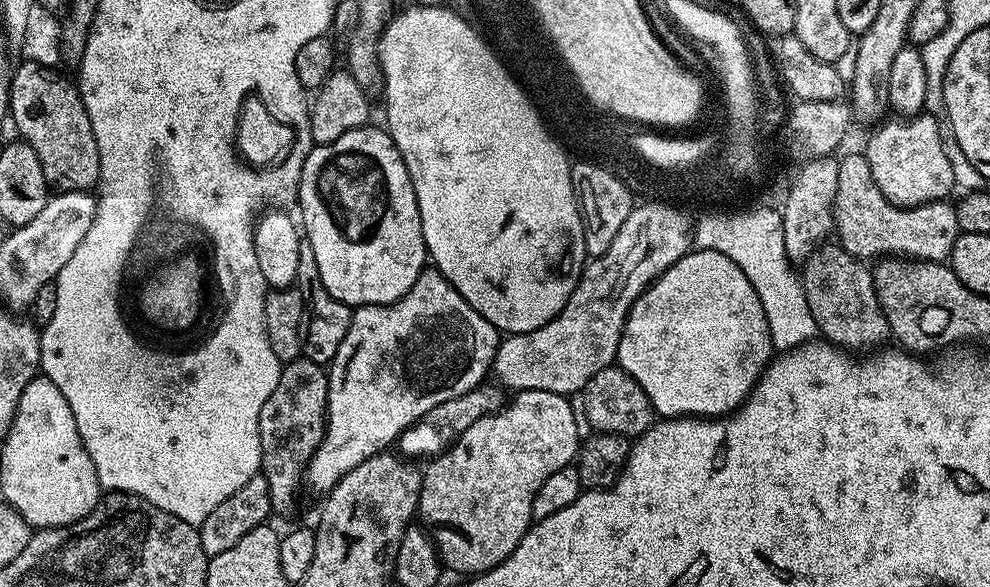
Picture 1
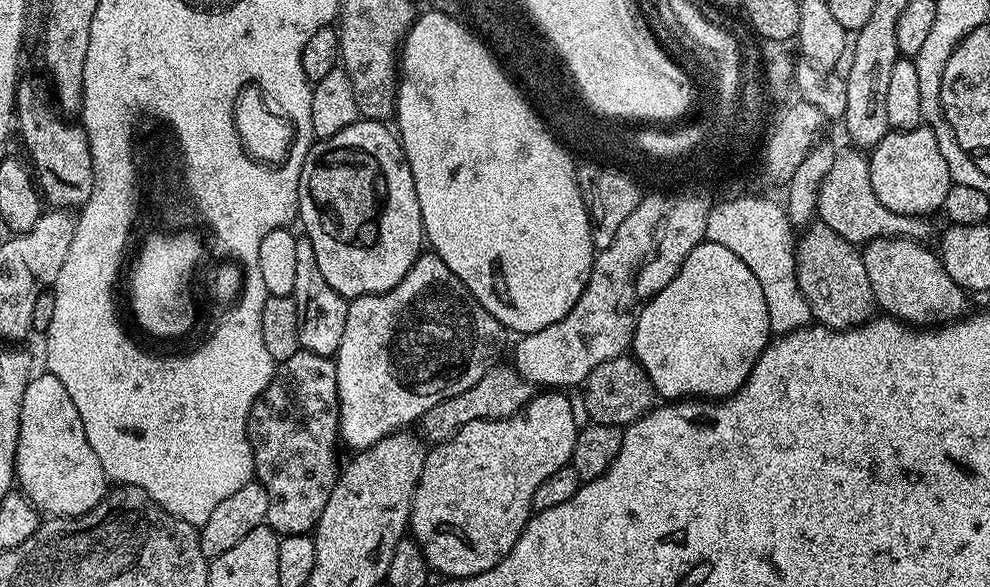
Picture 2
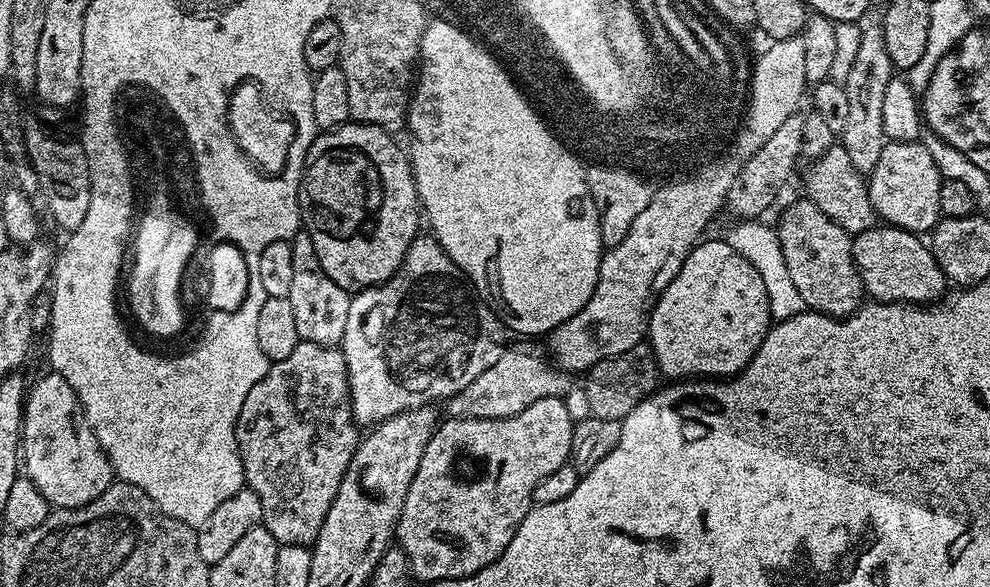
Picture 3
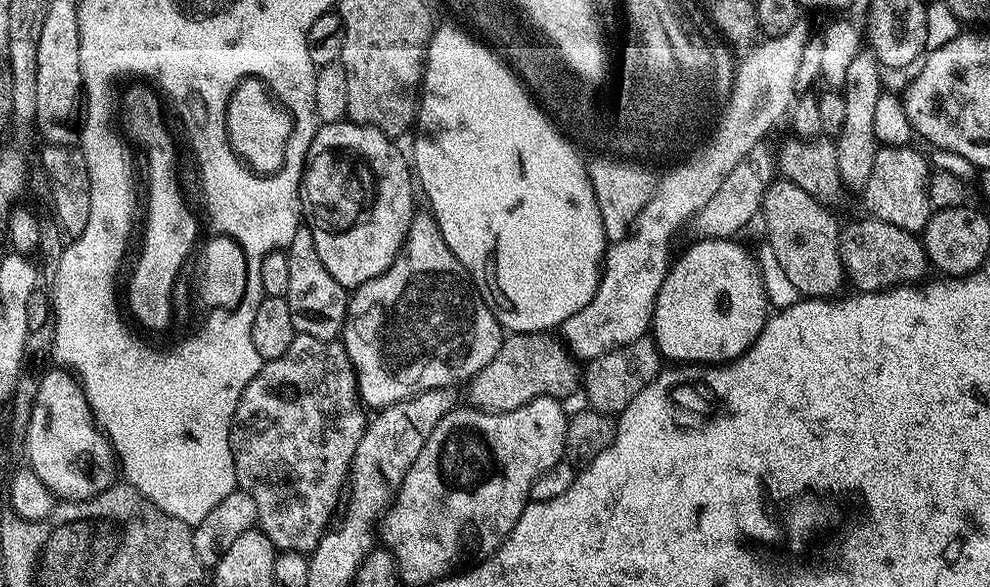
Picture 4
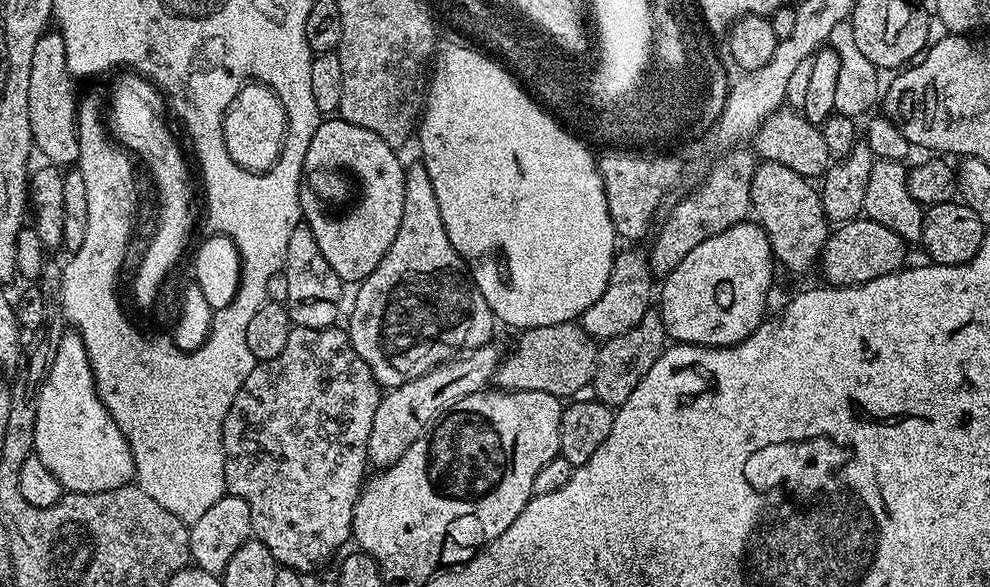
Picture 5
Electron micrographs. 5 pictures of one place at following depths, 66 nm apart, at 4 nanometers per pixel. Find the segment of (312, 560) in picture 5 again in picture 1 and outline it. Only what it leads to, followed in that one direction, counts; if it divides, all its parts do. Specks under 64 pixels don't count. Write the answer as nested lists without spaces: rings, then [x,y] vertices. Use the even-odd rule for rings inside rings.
[[[303,358],[289,360],[280,369],[278,386],[266,398],[258,418],[260,435],[260,472],[266,478],[272,495],[272,507],[284,512],[296,500],[296,487],[301,487],[308,459],[324,437],[328,411],[328,378],[321,365]]]

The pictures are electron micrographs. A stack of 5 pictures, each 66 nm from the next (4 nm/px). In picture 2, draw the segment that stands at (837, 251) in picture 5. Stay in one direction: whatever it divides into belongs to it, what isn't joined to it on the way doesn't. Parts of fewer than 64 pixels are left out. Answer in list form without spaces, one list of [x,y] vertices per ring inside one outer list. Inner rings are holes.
[[[905,236],[871,240],[862,248],[866,278],[870,278],[872,295],[881,313],[913,326],[943,326],[969,311],[969,297],[946,274],[939,255],[924,247],[928,246]]]

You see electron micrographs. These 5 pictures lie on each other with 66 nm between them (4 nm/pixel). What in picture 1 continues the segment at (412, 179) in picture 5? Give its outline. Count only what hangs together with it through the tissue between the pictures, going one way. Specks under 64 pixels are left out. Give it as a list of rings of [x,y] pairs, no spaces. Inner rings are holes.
[[[435,266],[425,267],[424,271],[418,274],[418,278],[410,290],[402,298],[398,298],[398,302],[393,304],[383,304],[382,306],[366,306],[365,308],[357,308],[353,311],[352,321],[346,330],[346,338],[342,338],[342,346],[338,346],[338,354],[334,354],[332,363],[327,369],[328,378],[328,411],[324,421],[324,437],[320,445],[316,447],[316,452],[308,459],[308,467],[304,469],[303,483],[308,484],[308,488],[312,492],[320,492],[319,494],[327,494],[331,492],[334,485],[346,474],[350,474],[350,470],[354,470],[354,466],[358,466],[362,462],[366,462],[366,458],[378,455],[379,452],[391,449],[397,443],[397,440],[407,428],[416,422],[428,410],[439,406],[442,402],[450,402],[450,398],[458,398],[458,394],[466,394],[472,388],[479,388],[485,383],[486,377],[489,375],[492,362],[496,357],[496,351],[500,345],[502,336],[496,331],[496,328],[490,322],[486,322],[486,318],[482,318],[482,314],[478,314],[476,310],[456,290],[450,281],[435,268]]]

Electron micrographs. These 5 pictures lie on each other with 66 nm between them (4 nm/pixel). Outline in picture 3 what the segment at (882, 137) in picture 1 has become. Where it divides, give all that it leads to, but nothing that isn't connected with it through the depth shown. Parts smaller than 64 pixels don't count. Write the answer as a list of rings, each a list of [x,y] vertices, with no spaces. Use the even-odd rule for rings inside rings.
[[[888,142],[878,157],[878,166],[867,177],[870,202],[885,225],[917,234],[931,233],[942,213],[938,194],[941,172],[931,158],[932,149],[924,142]]]

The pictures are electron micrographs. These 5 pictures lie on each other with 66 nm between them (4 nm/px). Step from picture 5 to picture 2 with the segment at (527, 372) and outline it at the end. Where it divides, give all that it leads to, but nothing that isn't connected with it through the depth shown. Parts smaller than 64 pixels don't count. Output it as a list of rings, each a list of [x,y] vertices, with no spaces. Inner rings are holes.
[[[493,366],[470,390],[462,390],[462,394],[454,394],[454,398],[446,398],[437,405],[432,406],[420,419],[423,435],[427,441],[437,444],[443,440],[448,440],[455,432],[462,430],[470,422],[479,420],[501,420],[507,416],[515,416],[527,405],[534,395],[533,385],[527,380],[523,380],[516,373],[515,367],[500,368]]]

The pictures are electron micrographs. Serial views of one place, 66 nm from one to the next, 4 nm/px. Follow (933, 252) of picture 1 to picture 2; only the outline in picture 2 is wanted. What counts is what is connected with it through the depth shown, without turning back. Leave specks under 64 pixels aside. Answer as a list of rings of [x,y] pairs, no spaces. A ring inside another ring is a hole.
[[[855,147],[837,151],[834,164],[821,183],[817,195],[817,213],[819,223],[825,224],[834,234],[842,234],[846,242],[863,246],[878,238],[905,236],[907,240],[927,241],[929,221],[923,216],[903,216],[886,210],[870,186],[870,166],[868,156]]]

